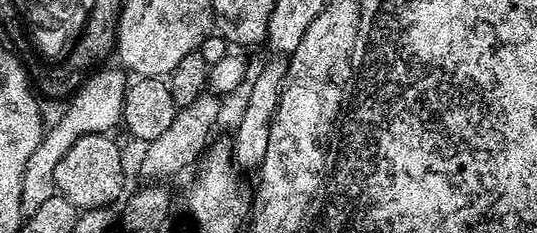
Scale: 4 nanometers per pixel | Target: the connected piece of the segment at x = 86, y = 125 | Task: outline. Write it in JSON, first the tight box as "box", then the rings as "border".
{"box":[21,67,127,216],"border":[[[114,67],[115,69],[108,68],[94,71],[85,83],[73,93],[71,99],[64,105],[66,108],[61,120],[55,121],[53,128],[51,124],[48,131],[42,136],[39,146],[32,152],[31,159],[27,161],[27,166],[23,169],[21,210],[25,216],[35,214],[35,210],[39,210],[39,206],[44,206],[50,198],[58,195],[55,166],[59,166],[59,162],[63,162],[63,154],[67,154],[67,150],[71,150],[71,146],[75,146],[75,142],[79,142],[79,138],[91,134],[112,133],[114,131],[112,128],[116,124],[118,127],[122,123],[121,111],[125,101],[127,76],[124,71],[118,70],[116,67]]]}

